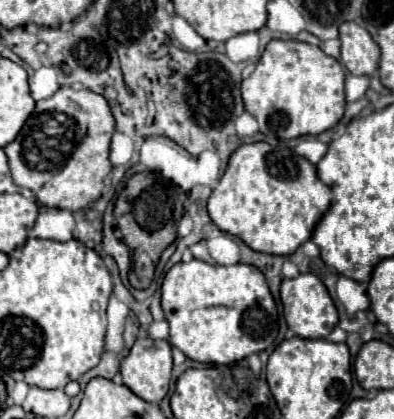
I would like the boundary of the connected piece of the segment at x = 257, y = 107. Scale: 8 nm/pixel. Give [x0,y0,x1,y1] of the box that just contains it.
[241,40,345,140]

